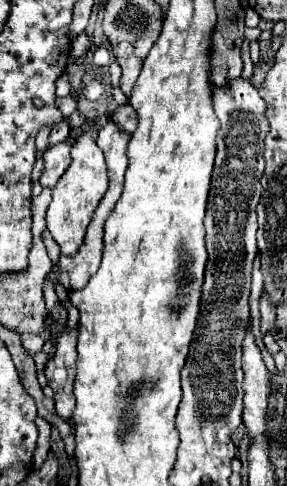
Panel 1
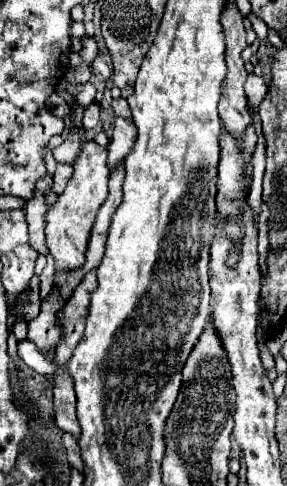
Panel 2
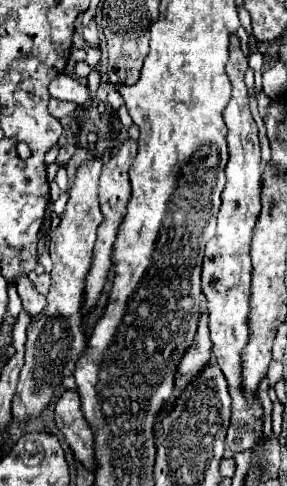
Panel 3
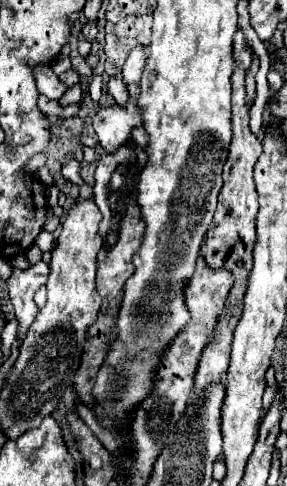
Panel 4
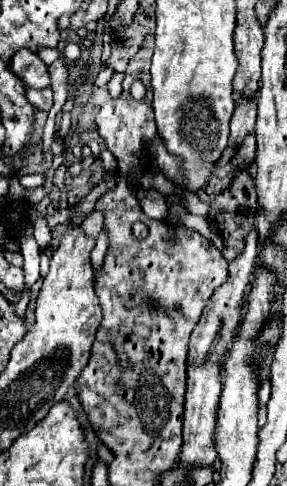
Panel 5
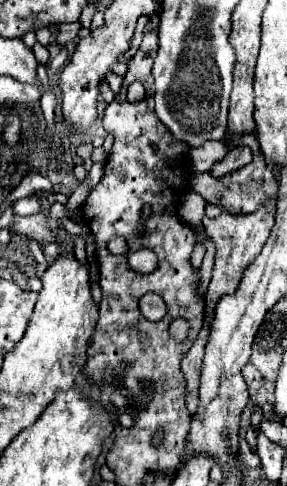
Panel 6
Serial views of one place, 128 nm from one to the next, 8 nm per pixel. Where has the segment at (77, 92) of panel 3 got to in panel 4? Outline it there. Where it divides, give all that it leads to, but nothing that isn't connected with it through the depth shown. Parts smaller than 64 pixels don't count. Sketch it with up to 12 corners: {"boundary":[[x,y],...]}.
{"boundary":[[36,64],[40,94],[60,100],[66,86],[48,64]]}

